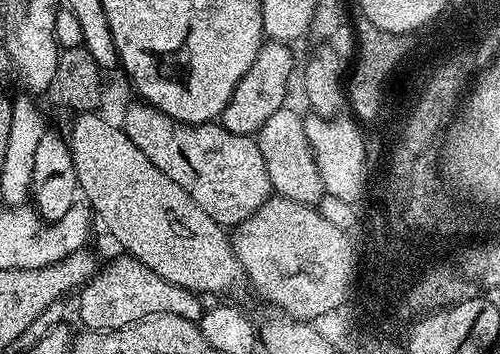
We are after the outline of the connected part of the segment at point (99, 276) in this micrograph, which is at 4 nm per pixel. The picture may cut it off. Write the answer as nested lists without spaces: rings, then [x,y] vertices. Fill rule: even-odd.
[[[120,254],[120,259],[98,268],[95,276],[78,292],[79,319],[82,326],[94,331],[118,331],[120,327],[135,323],[150,315],[173,313],[177,317],[185,317],[199,321],[205,307],[199,304],[200,296],[194,291],[187,291],[181,285],[173,285],[165,281],[153,269],[149,269],[141,261],[130,255]]]

